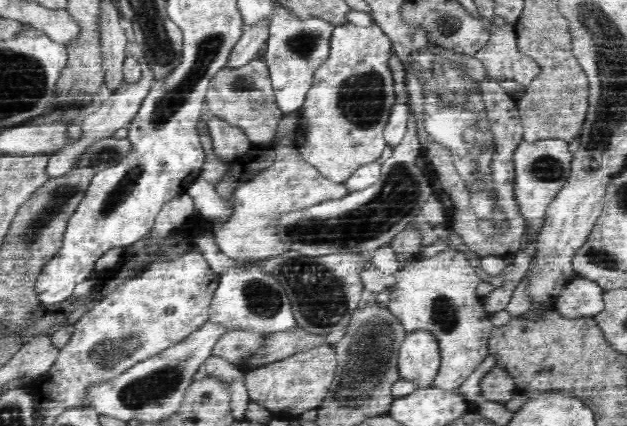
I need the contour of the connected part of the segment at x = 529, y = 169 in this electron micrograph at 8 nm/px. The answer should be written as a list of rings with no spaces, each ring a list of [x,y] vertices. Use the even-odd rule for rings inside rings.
[[[557,138],[536,141],[535,143],[523,141],[517,152],[514,153],[513,161],[517,173],[514,183],[516,185],[517,206],[521,207],[521,214],[526,220],[526,233],[533,219],[540,219],[541,223],[544,223],[550,203],[554,201],[556,194],[570,178],[573,156],[568,151],[568,147],[566,142]]]

